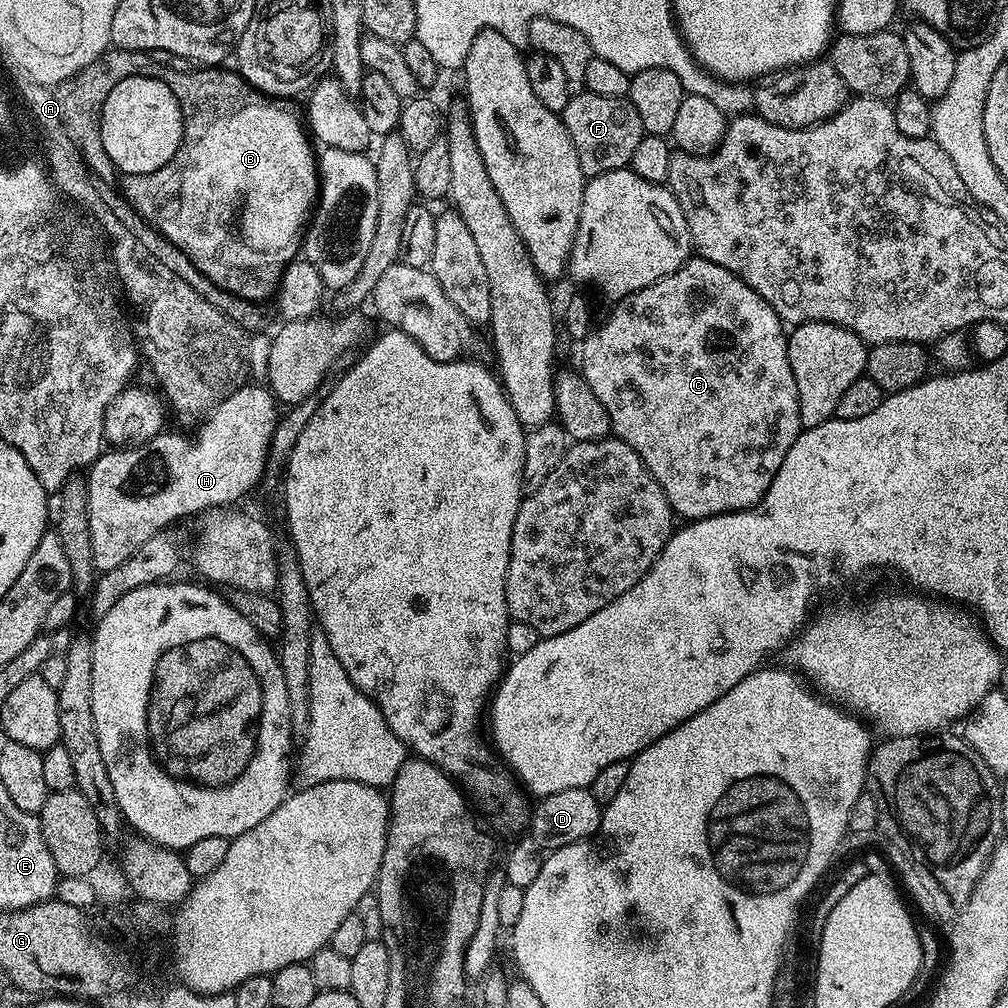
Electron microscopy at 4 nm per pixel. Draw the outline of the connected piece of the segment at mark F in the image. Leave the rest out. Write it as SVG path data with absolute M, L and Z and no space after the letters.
M587 90L569 95L562 119L570 134L570 142L574 142L578 166L582 166L588 178L629 167L634 158L634 149L646 135L642 118L638 118L638 110L634 110L627 98L602 98L602 94Z

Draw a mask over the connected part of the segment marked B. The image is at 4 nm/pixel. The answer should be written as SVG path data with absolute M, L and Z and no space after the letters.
M110 48L91 67L115 72L116 81L136 76L154 78L168 85L178 98L184 116L182 142L162 171L176 187L176 208L180 212L188 208L184 220L196 220L196 228L192 228L196 232L194 266L200 264L200 248L208 248L216 232L228 236L228 252L240 252L245 270L256 260L270 262L286 251L300 223L309 219L319 193L318 158L313 143L303 123L292 120L287 105L278 105L281 103L275 97L257 91L235 69L226 70L224 66L204 66L184 73L155 63L146 52Z

